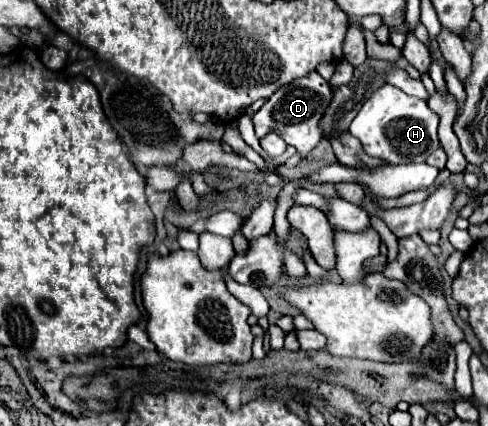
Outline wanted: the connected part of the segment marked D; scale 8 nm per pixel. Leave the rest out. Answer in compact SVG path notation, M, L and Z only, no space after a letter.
M312 72L312 76L304 76L300 80L294 80L292 84L274 92L274 96L268 98L264 106L254 114L252 122L256 128L256 136L264 138L268 132L276 132L284 138L286 144L294 146L297 152L306 156L322 138L320 120L330 102L332 102L332 88L318 72Z

